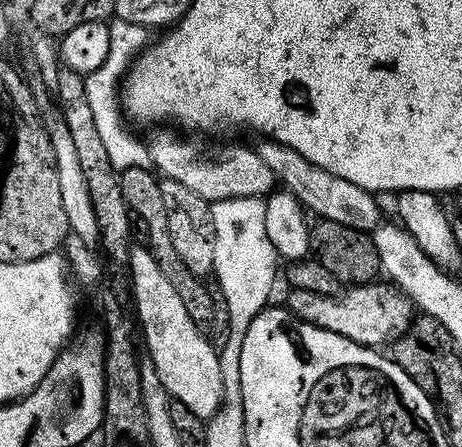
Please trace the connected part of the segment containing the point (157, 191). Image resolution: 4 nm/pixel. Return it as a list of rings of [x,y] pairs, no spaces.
[[[147,167],[126,169],[120,172],[120,185],[122,198],[128,203],[129,209],[137,217],[140,215],[144,219],[145,226],[148,227],[148,241],[146,241],[148,251],[152,253],[158,266],[162,266],[162,274],[170,278],[174,290],[178,290],[178,295],[186,305],[190,318],[194,318],[196,325],[204,330],[213,317],[213,301],[207,293],[207,283],[201,277],[190,274],[186,266],[182,266],[182,258],[178,258],[178,253],[174,250],[174,242],[170,242],[170,230],[166,226],[166,206],[162,202],[162,190],[157,173]]]

